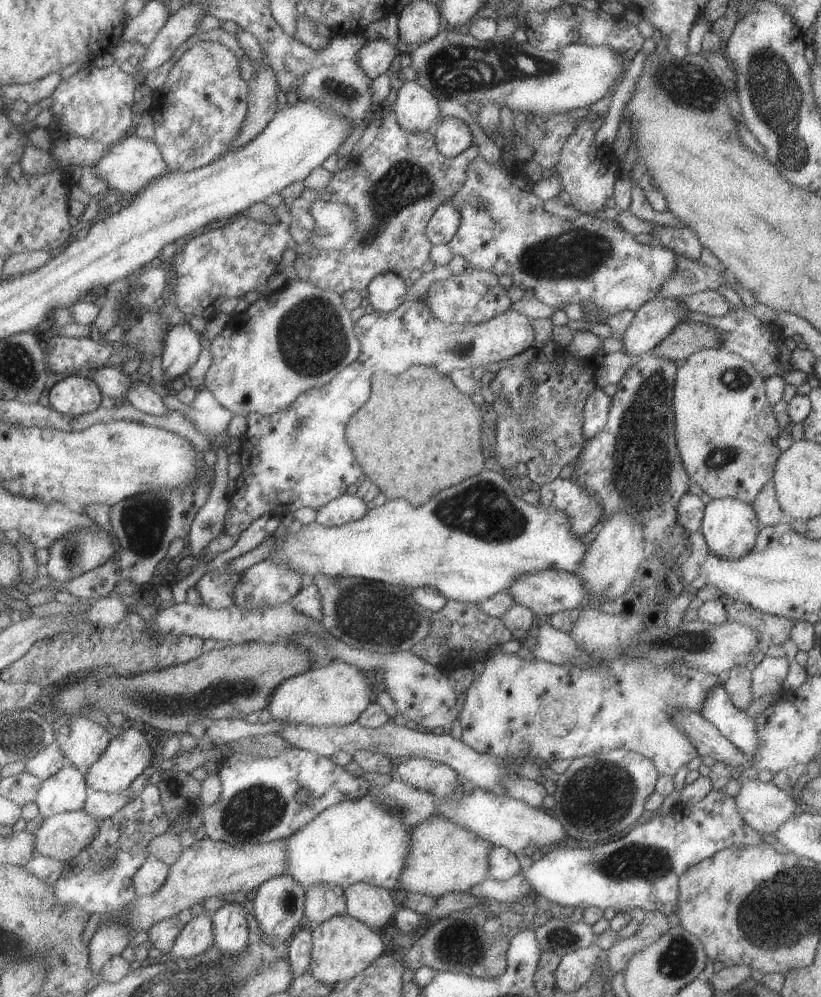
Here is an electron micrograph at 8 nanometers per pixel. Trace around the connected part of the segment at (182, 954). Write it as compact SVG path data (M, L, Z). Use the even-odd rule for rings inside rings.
M207 912L192 920L176 942L172 957L189 960L205 954L217 944L216 926Z

